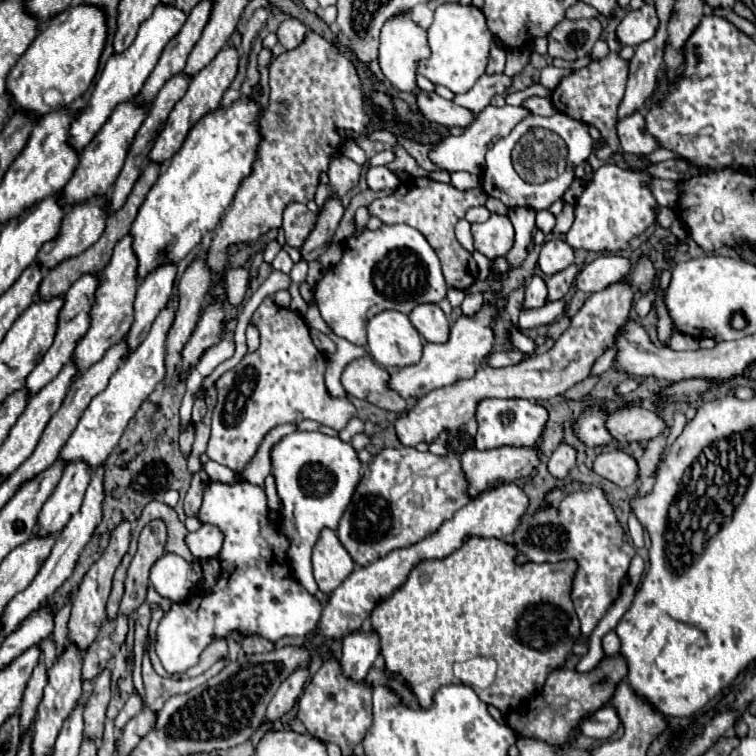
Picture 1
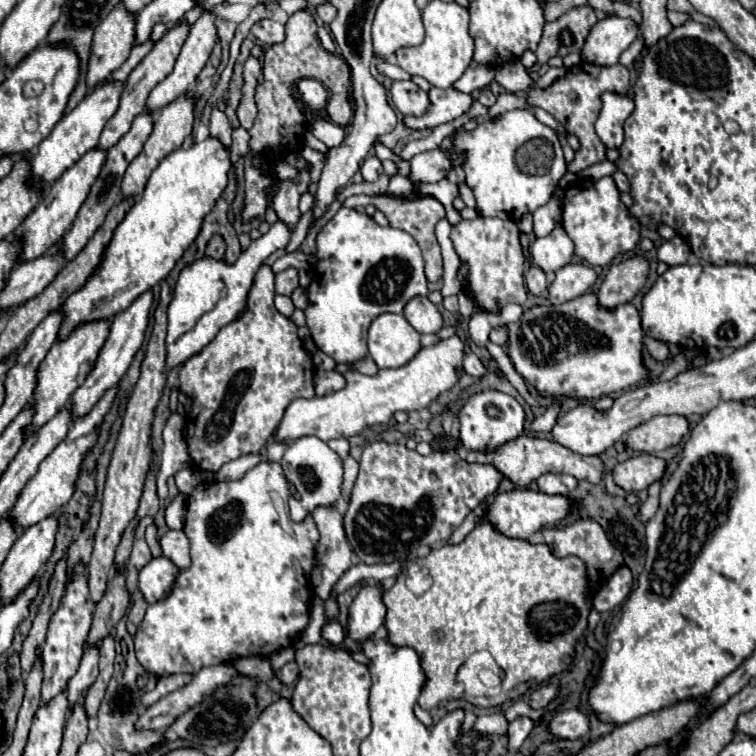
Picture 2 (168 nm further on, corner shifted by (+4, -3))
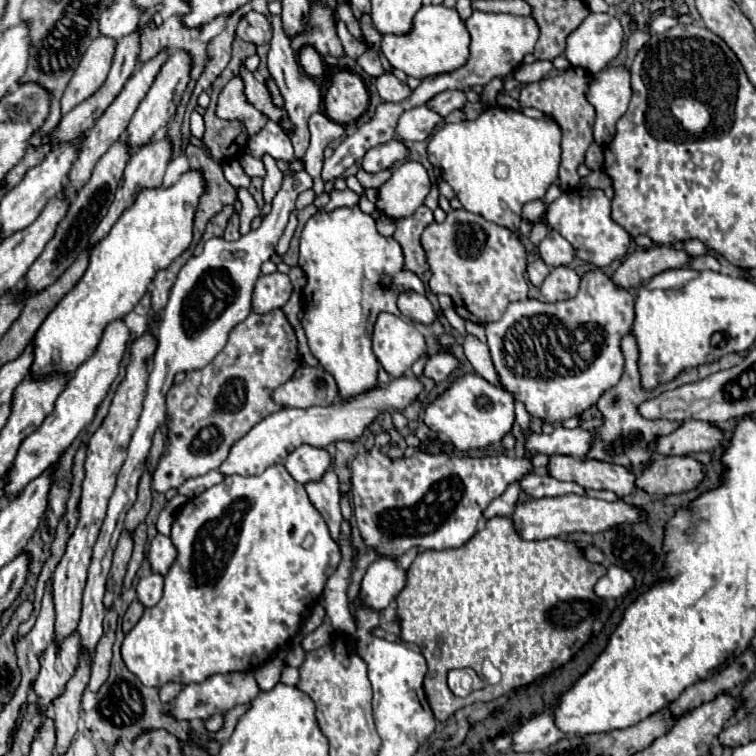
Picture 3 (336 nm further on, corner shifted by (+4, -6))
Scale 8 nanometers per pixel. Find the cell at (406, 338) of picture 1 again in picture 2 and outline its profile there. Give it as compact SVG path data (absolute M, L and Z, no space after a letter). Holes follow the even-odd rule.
M380 314L368 328L368 350L378 368L398 368L420 350L420 334L402 314Z

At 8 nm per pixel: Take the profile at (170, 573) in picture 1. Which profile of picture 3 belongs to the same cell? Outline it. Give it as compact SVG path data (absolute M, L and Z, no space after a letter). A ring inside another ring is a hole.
M150 573L148 577L142 577L136 585L136 593L138 593L140 603L144 607L156 605L162 595L162 585L164 585L164 577L160 573Z

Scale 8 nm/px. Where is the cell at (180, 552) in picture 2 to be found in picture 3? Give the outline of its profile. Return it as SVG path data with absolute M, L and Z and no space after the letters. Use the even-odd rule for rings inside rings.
M156 535L150 543L150 549L148 549L148 559L150 559L150 565L152 565L152 571L160 573L160 575L166 575L168 569L174 565L176 561L176 547L172 545L170 537L166 535Z

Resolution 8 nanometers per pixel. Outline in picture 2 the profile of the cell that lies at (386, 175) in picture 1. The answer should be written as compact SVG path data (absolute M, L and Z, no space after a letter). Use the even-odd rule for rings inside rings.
M370 156L370 158L366 158L366 160L364 160L364 164L362 164L360 172L362 172L364 180L374 182L374 180L382 174L382 162L380 162L376 156Z

